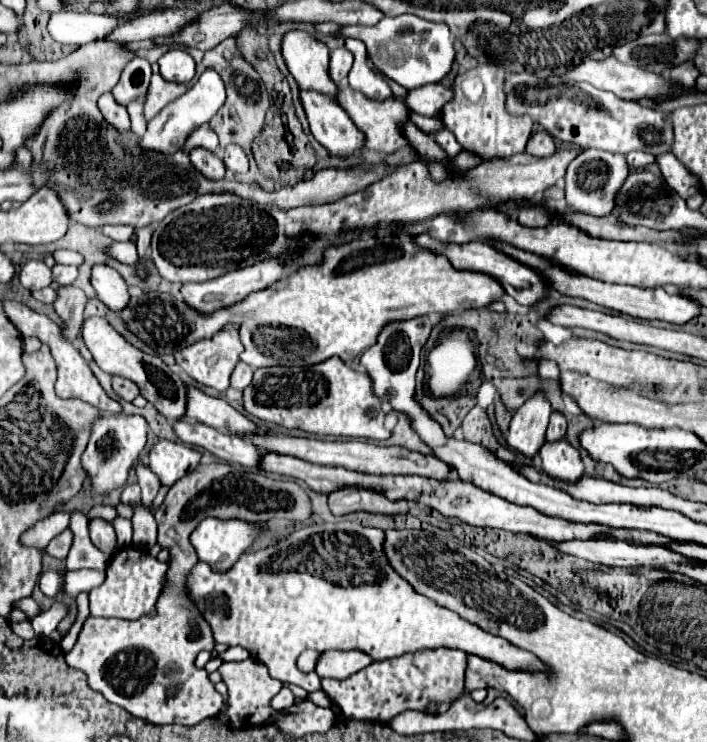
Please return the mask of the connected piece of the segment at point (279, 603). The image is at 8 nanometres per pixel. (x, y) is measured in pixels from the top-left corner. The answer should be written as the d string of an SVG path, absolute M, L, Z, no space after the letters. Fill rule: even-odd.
M327 522L309 524L317 528L299 530L299 544L309 546L297 554L297 558L305 558L297 562L297 568L303 570L295 570L295 540L289 538L259 552L245 552L225 574L213 572L205 562L199 562L191 570L189 592L213 628L215 642L243 646L249 650L251 658L261 660L269 668L271 678L297 684L307 692L321 689L321 680L315 671L303 673L295 664L297 656L309 648L363 650L373 660L397 658L419 650L455 648L493 660L495 664L515 672L547 670L547 666L531 652L513 646L501 636L481 630L479 626L463 620L457 612L417 594L413 586L389 564L383 550L383 530L345 522L345 532L325 532L321 524ZM367 570L377 572L375 582L353 584L353 580L363 576Z

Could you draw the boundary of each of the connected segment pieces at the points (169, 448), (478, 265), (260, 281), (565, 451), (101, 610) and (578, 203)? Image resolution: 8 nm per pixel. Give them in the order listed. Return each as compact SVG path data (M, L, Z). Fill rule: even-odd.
M161 440L151 448L149 462L159 482L171 488L177 480L181 480L199 466L201 452L181 442Z
M417 236L415 238L415 244L423 250L429 250L429 252L435 252L435 254L441 254L445 256L453 268L459 268L459 270L471 270L471 272L485 272L489 274L491 278L495 278L503 288L505 288L505 294L513 296L519 304L523 306L533 306L537 300L541 300L547 292L547 286L545 286L545 280L541 282L541 276L535 276L537 272L533 272L531 268L525 268L523 264L517 264L517 260L497 252L493 246L489 244L483 244L483 242L465 242L465 244L443 244L443 242L437 242L429 236Z
M265 260L265 262L255 264L255 266L247 266L247 268L241 268L241 270L227 272L225 276L221 276L217 280L209 280L205 284L183 284L181 286L181 296L183 296L185 304L189 304L189 308L193 308L201 314L213 314L221 308L229 308L233 304L239 304L251 292L259 292L259 290L269 288L281 276L285 276L285 262L283 260Z
M557 440L557 444L545 442L541 452L541 468L543 472L561 482L577 482L583 478L583 462L579 458L579 452L567 444L567 440Z
M135 546L119 550L107 568L107 580L89 592L91 616L133 620L143 614L153 614L157 596L161 594L165 572L167 562L159 562L157 558L151 558L147 552L141 552Z
M585 150L573 164L569 164L565 174L565 200L567 206L575 212L591 214L591 216L607 216L613 210L613 196L617 188L625 182L629 174L629 166L623 154L611 154L601 150Z

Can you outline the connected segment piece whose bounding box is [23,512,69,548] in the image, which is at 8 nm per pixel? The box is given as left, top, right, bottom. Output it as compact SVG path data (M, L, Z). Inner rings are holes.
M57 512L51 518L41 520L35 528L31 528L23 536L23 544L45 548L57 534L61 534L67 528L69 528L69 514L67 512Z

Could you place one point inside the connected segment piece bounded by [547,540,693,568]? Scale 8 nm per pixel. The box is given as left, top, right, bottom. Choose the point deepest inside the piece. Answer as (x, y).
(604, 552)

